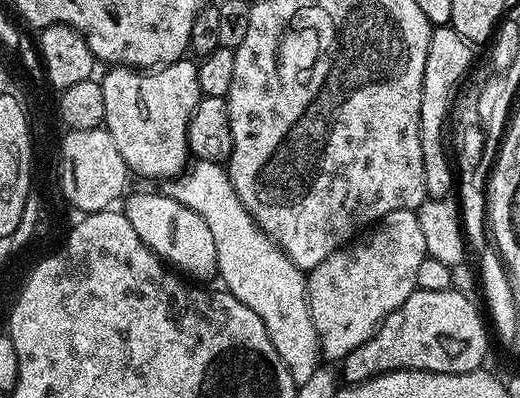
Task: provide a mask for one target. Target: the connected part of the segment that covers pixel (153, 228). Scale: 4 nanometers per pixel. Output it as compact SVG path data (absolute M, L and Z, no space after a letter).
M161 191L158 192L138 192L135 196L125 197L124 211L128 222L132 222L132 230L140 234L144 246L156 253L163 264L183 277L194 282L215 279L218 276L216 242L208 225L204 223L204 218L200 218L196 210L188 210L188 206L176 202Z

